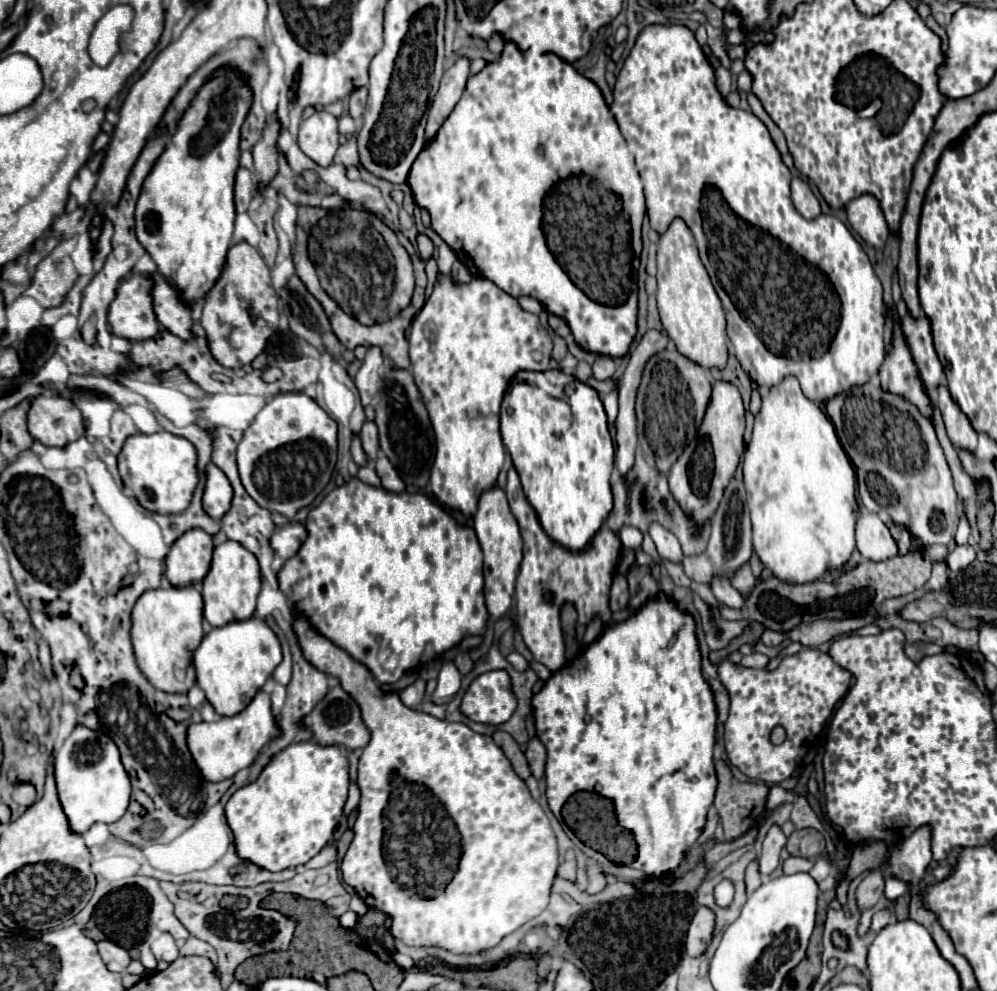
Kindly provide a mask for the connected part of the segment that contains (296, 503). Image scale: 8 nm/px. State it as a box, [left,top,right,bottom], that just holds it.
[237,392,337,518]

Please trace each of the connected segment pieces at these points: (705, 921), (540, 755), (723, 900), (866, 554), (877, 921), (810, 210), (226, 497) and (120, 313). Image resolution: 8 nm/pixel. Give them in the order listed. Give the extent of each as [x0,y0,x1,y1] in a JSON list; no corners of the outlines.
[[687,906,715,956],[525,736,547,778],[715,880,733,906],[855,510,897,562],[871,910,893,932],[791,178,821,218],[203,462,233,520],[107,274,159,342]]

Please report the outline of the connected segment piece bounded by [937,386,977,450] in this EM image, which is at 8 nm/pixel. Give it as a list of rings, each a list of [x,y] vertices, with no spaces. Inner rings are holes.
[[[939,386],[937,392],[939,392],[937,408],[941,410],[941,416],[947,426],[947,434],[951,438],[951,442],[955,444],[955,448],[975,450],[977,448],[977,432],[971,426],[967,414],[957,406],[957,402],[953,402],[947,386]]]

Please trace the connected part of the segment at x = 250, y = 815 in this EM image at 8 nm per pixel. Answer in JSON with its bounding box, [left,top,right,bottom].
[225,740,349,872]

